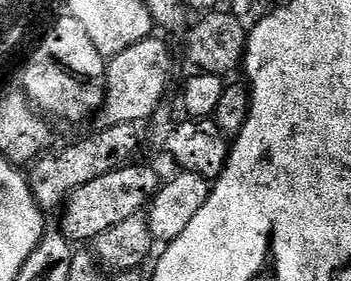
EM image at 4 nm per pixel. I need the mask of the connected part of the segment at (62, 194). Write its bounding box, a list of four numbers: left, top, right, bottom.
[28,122,139,212]

